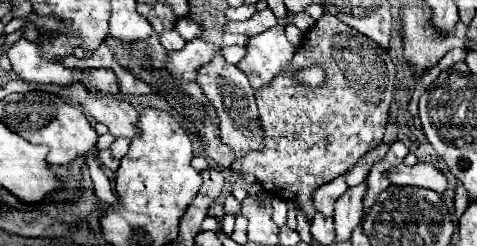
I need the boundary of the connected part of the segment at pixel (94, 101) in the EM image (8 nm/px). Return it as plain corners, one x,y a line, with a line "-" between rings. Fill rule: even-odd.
82,85
52,87
52,93
62,95
66,99
82,105
82,109
96,121
104,123
114,137
130,137
132,139
132,137
140,135
138,111
128,101
120,101
114,95
88,93

